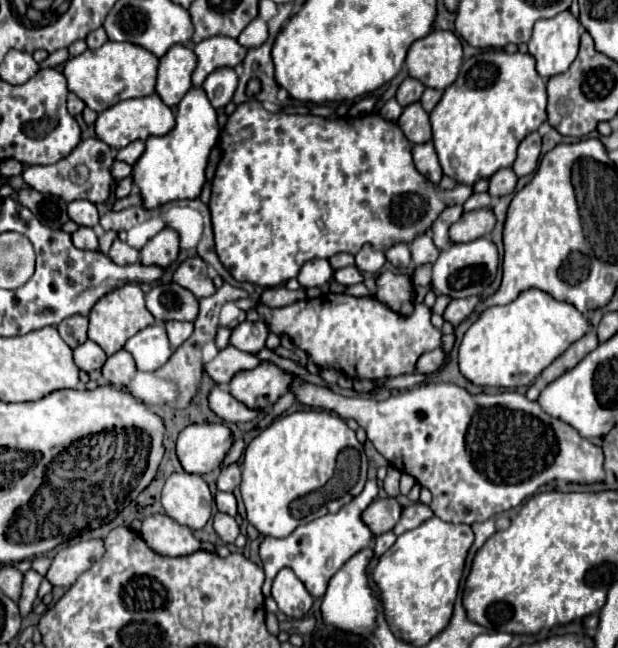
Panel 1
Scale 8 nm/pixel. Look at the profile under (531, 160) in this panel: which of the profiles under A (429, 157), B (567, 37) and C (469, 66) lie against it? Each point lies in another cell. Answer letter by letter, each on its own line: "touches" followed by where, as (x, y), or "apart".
A: apart
B: apart
C: touches (519, 144)

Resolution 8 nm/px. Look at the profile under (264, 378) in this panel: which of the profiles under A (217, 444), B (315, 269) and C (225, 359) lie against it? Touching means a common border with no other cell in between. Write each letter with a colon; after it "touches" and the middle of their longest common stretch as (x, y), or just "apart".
A: apart
B: apart
C: touches (243, 370)

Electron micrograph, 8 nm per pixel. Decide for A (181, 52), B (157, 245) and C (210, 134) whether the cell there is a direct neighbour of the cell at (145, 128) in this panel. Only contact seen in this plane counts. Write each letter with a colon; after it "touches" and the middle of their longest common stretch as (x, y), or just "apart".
A: touches (163, 100)
B: apart
C: touches (167, 132)

